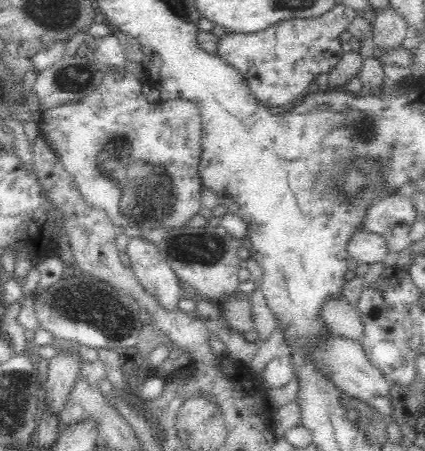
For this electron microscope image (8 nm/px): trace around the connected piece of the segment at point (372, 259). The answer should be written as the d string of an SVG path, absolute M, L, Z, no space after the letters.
M359 228L347 242L346 253L358 260L359 264L371 265L382 263L389 252L383 235Z

